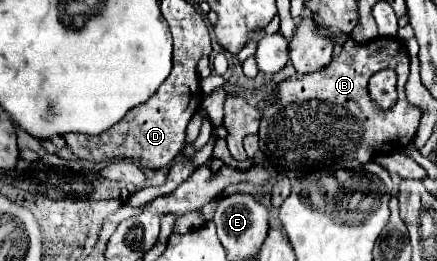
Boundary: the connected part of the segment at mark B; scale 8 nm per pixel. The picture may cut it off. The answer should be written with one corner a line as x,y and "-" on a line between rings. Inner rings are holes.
375,38
369,44
357,44
355,40
347,40
343,44
343,50
339,56
335,56
323,70
317,70
313,74
305,74
299,78
289,78
281,82
275,90
279,92
279,102
267,104
261,102
257,108
263,112
261,126
259,126
259,148
265,154
265,158
277,168
279,174
289,178
299,178
307,172
329,168
337,160
359,160
369,162
371,156
389,154
389,152
401,152
407,148
417,132
421,110
407,102
405,98
405,84
409,76
409,50
403,40
399,38
-
385,68
393,68
399,76
397,92
403,88
403,96
399,96
397,104
391,110
379,110
377,104
371,100
367,84
369,78

